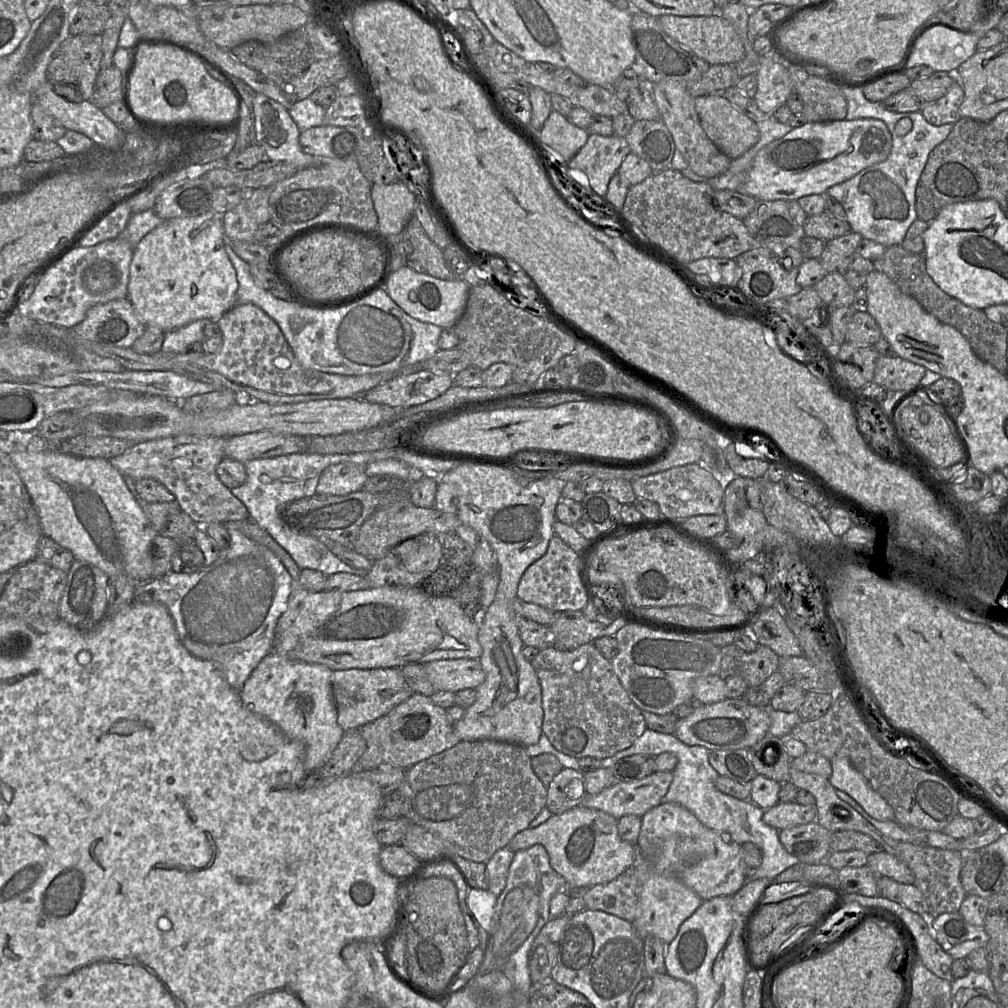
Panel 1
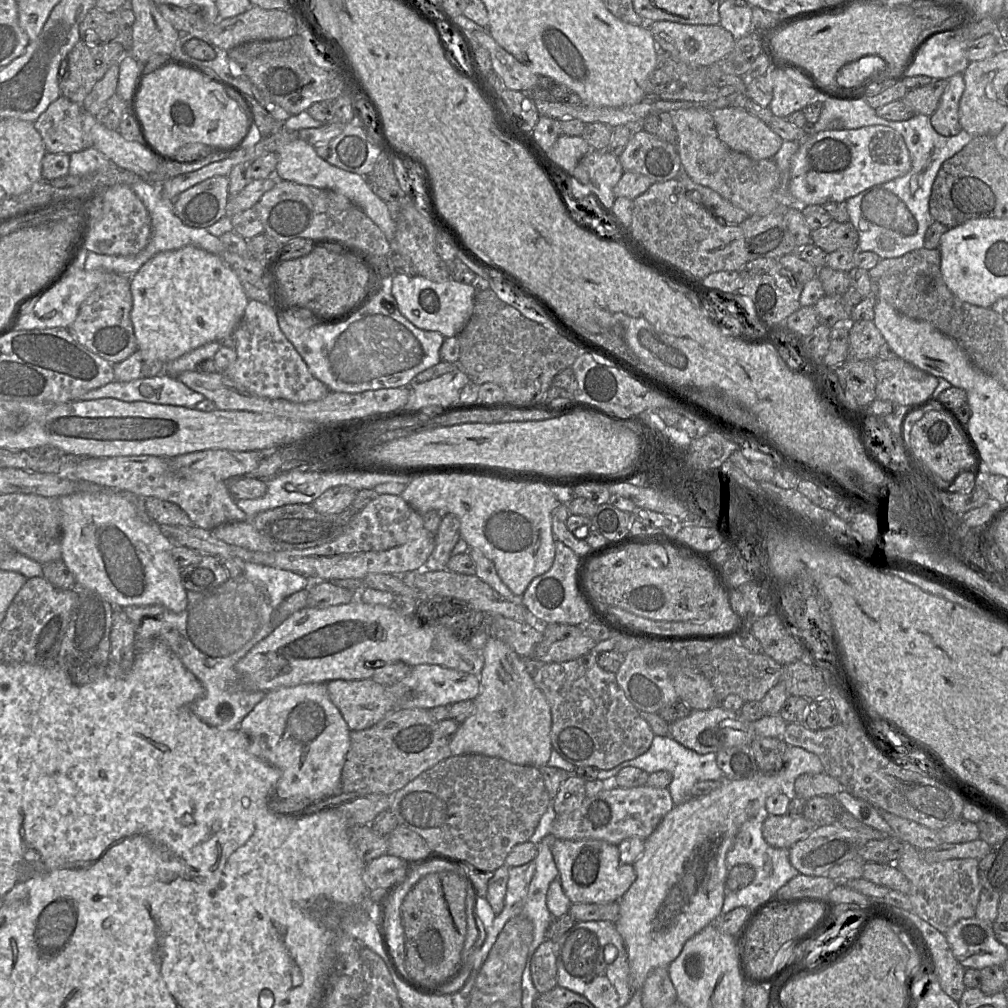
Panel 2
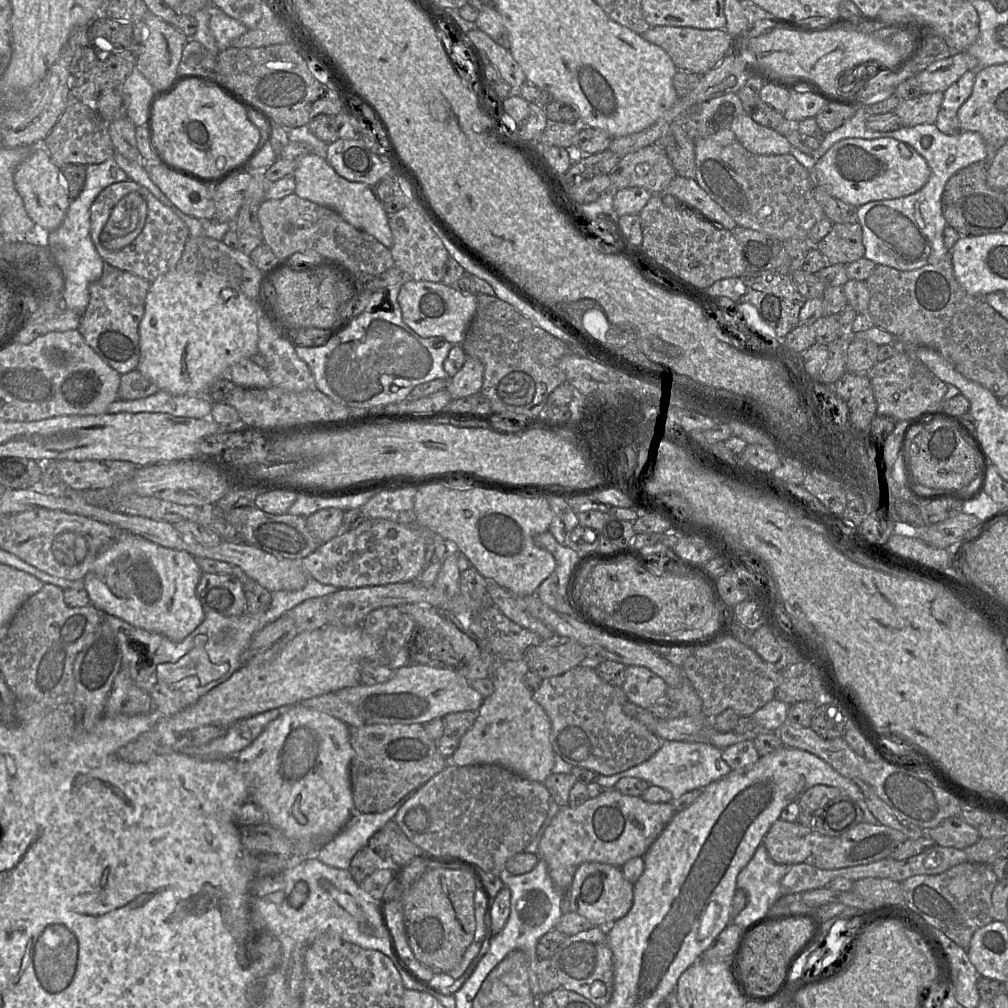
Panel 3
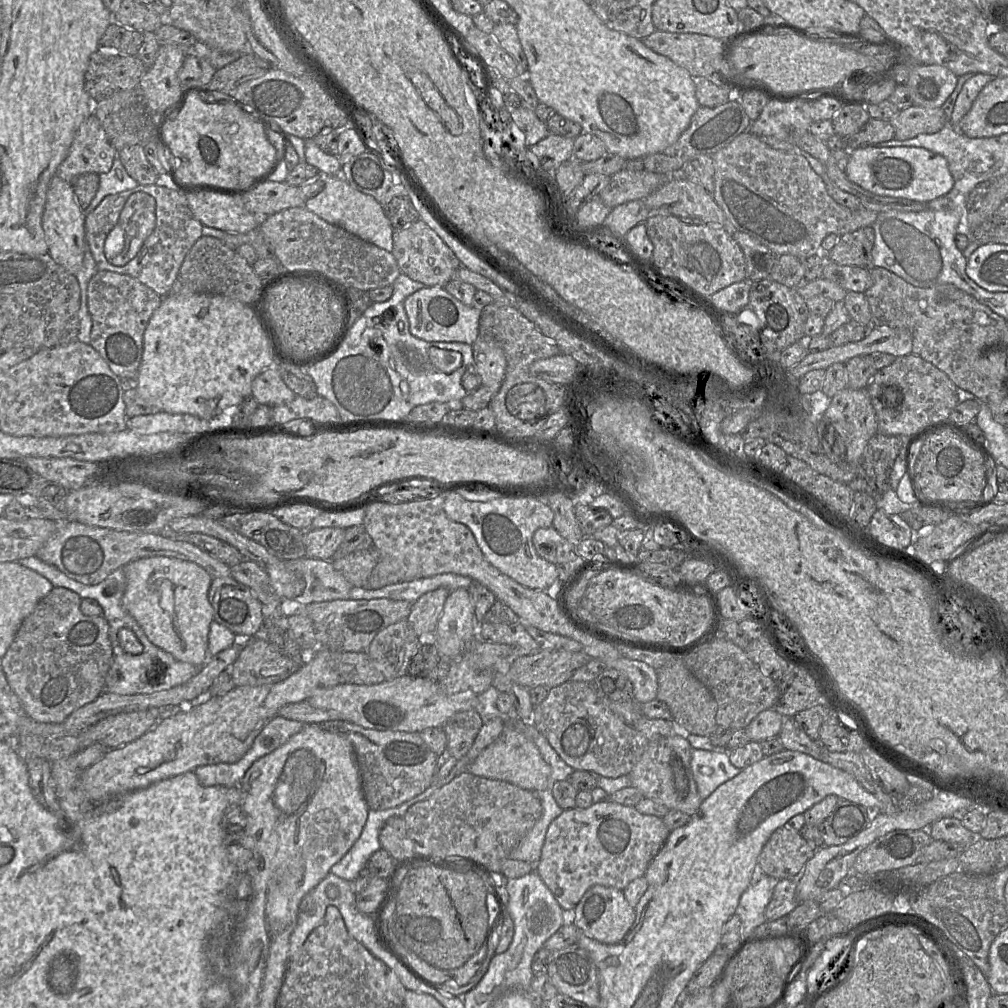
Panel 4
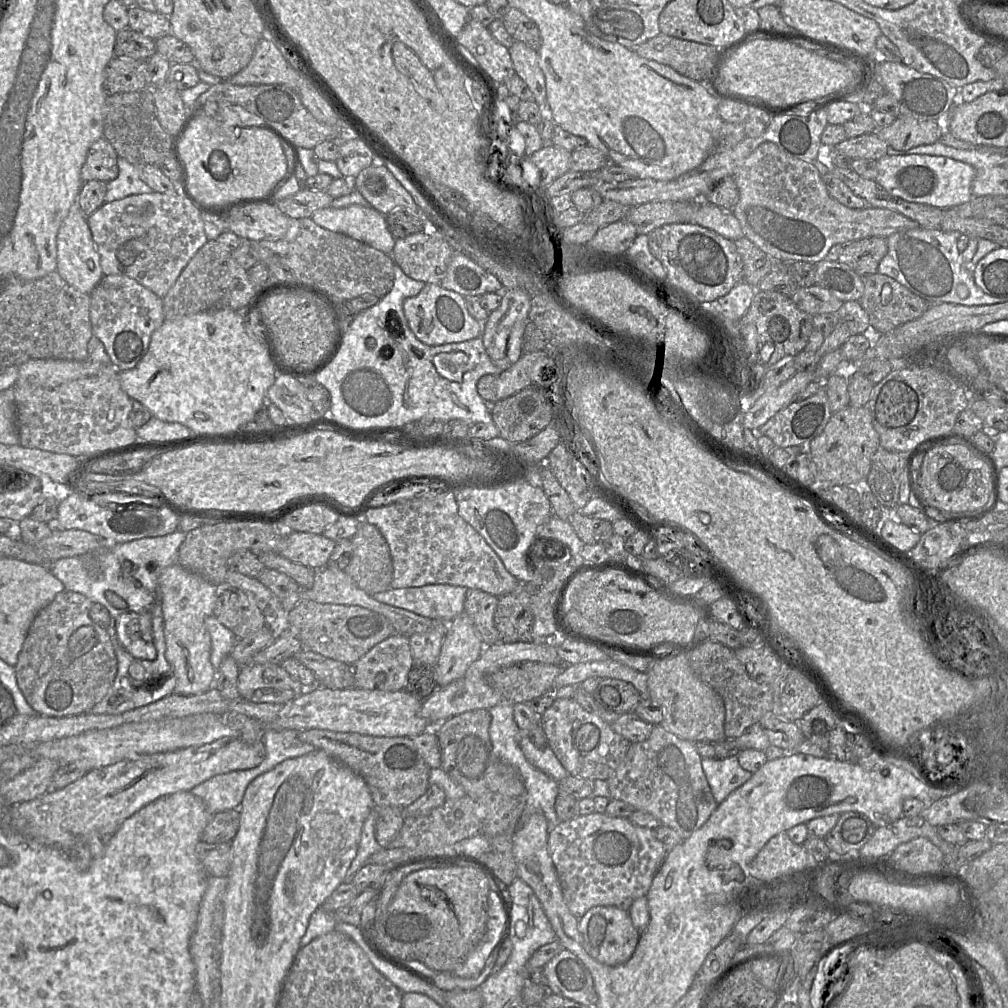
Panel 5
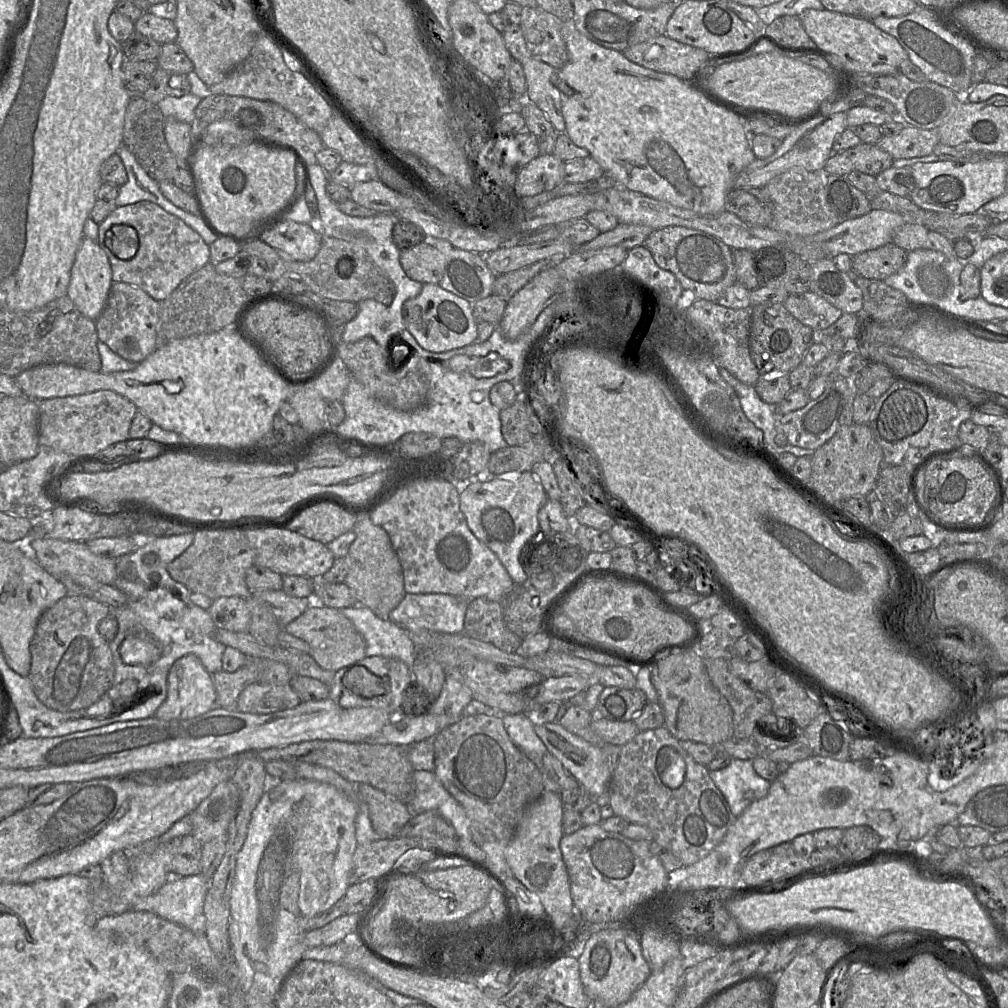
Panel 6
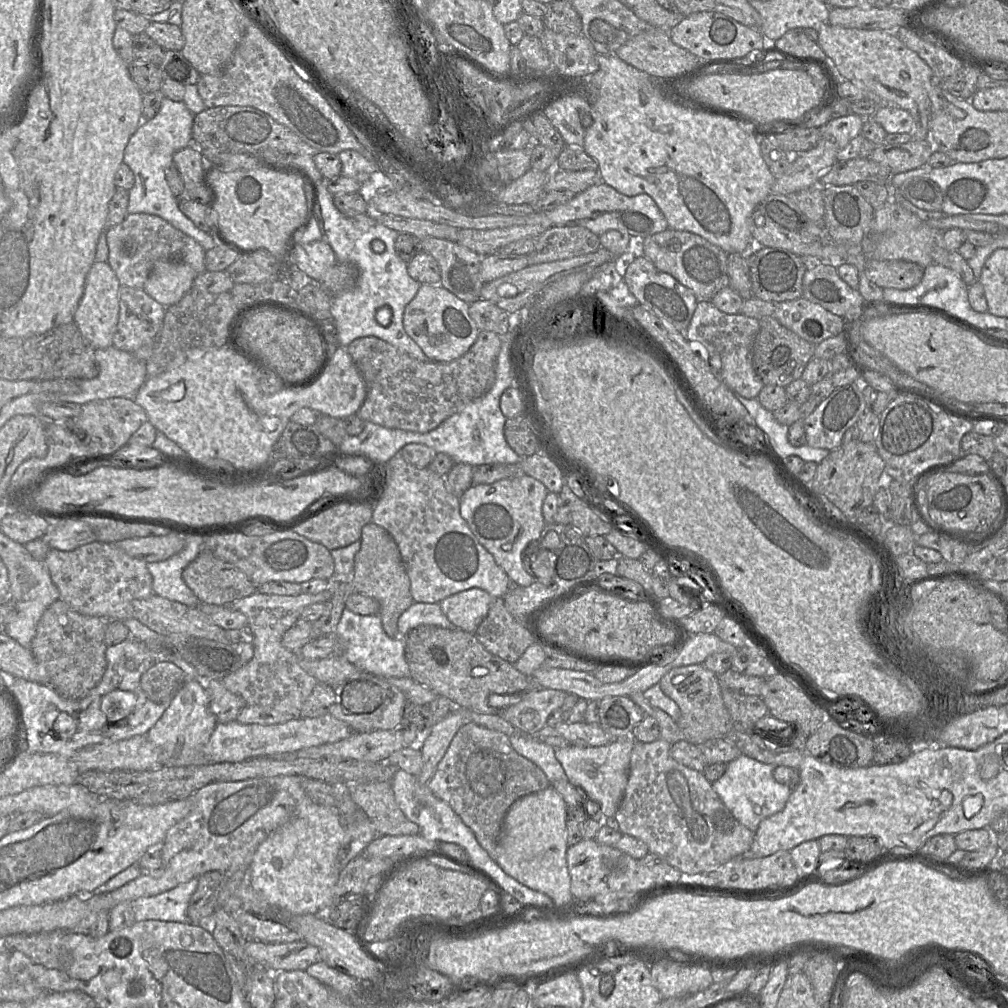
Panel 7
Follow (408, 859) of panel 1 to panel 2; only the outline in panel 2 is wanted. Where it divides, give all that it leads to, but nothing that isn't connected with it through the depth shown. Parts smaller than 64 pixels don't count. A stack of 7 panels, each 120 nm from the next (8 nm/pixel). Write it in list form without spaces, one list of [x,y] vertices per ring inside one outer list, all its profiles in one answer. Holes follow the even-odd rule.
[[[388,853],[372,860],[365,868],[363,881],[370,891],[372,901],[391,893],[391,889],[403,882],[412,865]]]

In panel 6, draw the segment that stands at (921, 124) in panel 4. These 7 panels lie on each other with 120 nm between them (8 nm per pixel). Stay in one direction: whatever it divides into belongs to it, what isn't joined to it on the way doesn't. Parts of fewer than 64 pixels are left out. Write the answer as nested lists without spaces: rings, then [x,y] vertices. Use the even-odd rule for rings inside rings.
[[[904,125],[897,135],[883,136],[876,145],[898,161],[927,156],[933,153],[934,147],[939,142],[937,128],[921,129]]]

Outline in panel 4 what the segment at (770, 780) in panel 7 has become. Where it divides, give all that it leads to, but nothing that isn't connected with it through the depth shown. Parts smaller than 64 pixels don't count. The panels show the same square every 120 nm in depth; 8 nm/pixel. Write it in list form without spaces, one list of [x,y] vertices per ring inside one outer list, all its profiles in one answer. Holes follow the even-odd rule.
[[[692,749],[690,767],[702,801],[741,771],[732,765],[727,750]]]

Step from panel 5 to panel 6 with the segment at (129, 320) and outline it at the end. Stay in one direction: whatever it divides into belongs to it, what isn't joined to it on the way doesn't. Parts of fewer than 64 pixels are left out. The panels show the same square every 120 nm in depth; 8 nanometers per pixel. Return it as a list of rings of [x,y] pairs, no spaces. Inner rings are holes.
[[[113,282],[106,305],[95,321],[99,340],[120,357],[140,363],[156,349],[161,302],[129,283]]]

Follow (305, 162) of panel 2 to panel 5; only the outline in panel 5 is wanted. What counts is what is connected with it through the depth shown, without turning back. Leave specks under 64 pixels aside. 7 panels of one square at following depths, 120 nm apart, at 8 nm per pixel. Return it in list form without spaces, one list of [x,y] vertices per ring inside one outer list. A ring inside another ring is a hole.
[[[330,206],[315,211],[311,218],[325,229],[347,235],[385,254],[393,251],[396,239],[388,229],[386,216],[372,206]]]

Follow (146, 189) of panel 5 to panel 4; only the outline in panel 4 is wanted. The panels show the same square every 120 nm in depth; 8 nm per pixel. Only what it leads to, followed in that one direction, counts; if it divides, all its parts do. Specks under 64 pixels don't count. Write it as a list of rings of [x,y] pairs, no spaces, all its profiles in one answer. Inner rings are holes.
[[[117,151],[112,168],[107,173],[99,174],[99,180],[97,193],[90,205],[84,210],[85,216],[91,213],[107,195],[130,190],[139,185],[126,171],[117,156]]]

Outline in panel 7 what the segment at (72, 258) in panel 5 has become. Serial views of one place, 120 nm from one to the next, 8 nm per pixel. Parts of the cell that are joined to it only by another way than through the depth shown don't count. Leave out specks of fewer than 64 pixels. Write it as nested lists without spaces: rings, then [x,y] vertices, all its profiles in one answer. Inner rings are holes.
[[[95,261],[87,273],[83,295],[74,315],[82,335],[94,349],[113,345],[119,319],[119,288],[121,284],[108,262]]]

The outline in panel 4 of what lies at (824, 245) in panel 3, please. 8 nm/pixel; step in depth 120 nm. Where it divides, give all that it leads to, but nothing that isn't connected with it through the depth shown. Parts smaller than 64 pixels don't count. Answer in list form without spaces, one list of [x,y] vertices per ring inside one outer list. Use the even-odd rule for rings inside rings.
[[[872,227],[843,234],[832,250],[826,254],[826,260],[842,266],[857,266],[872,270],[874,240],[875,233]]]

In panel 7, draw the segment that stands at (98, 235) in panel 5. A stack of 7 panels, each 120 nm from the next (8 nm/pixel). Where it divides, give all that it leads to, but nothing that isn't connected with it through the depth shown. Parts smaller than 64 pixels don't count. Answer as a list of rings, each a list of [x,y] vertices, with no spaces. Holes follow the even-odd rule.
[[[129,213],[121,222],[106,231],[108,263],[121,285],[140,288],[158,260],[182,261],[189,264],[196,275],[206,270],[204,248],[193,238],[175,228],[163,218],[146,213]]]

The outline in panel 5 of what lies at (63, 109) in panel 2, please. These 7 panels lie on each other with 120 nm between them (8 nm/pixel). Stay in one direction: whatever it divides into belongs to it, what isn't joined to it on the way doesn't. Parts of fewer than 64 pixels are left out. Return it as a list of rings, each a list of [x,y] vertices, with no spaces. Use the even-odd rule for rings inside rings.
[[[103,136],[89,148],[86,161],[81,169],[82,182],[101,180],[109,182],[117,178],[118,155],[110,142]]]

